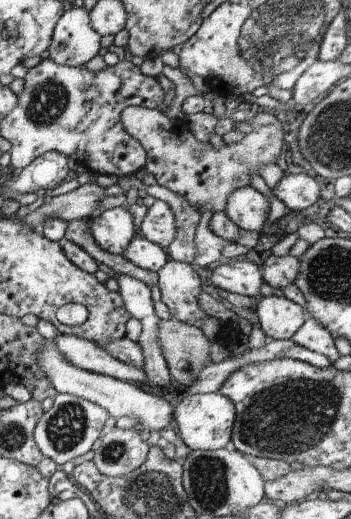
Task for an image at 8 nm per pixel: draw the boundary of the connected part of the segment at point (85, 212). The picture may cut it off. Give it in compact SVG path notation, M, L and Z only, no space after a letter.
M93 181L80 185L66 194L49 198L48 204L44 203L26 215L23 223L41 233L44 221L52 217L65 220L67 223L74 219L88 221L95 206L106 196L104 189Z

